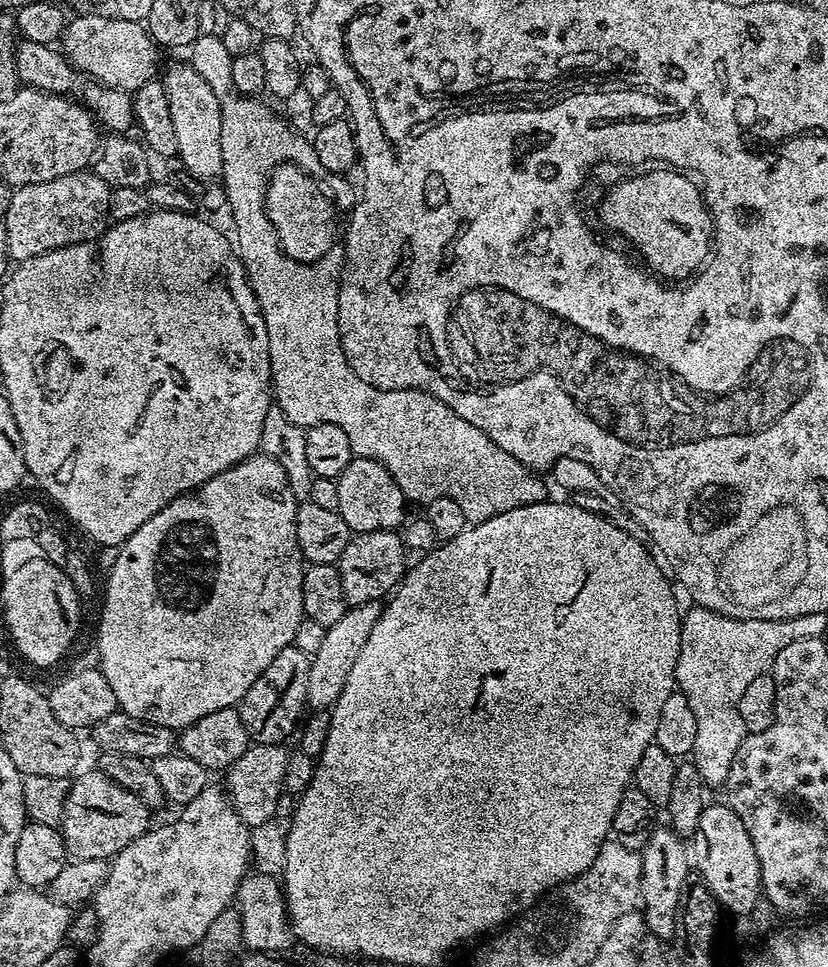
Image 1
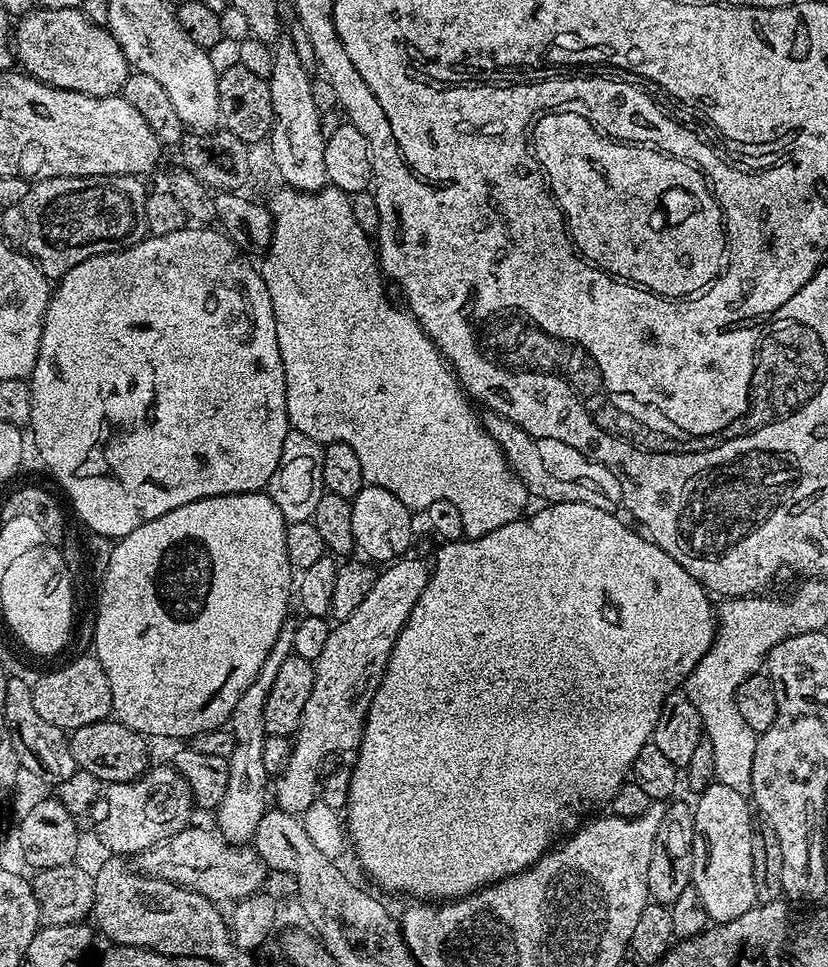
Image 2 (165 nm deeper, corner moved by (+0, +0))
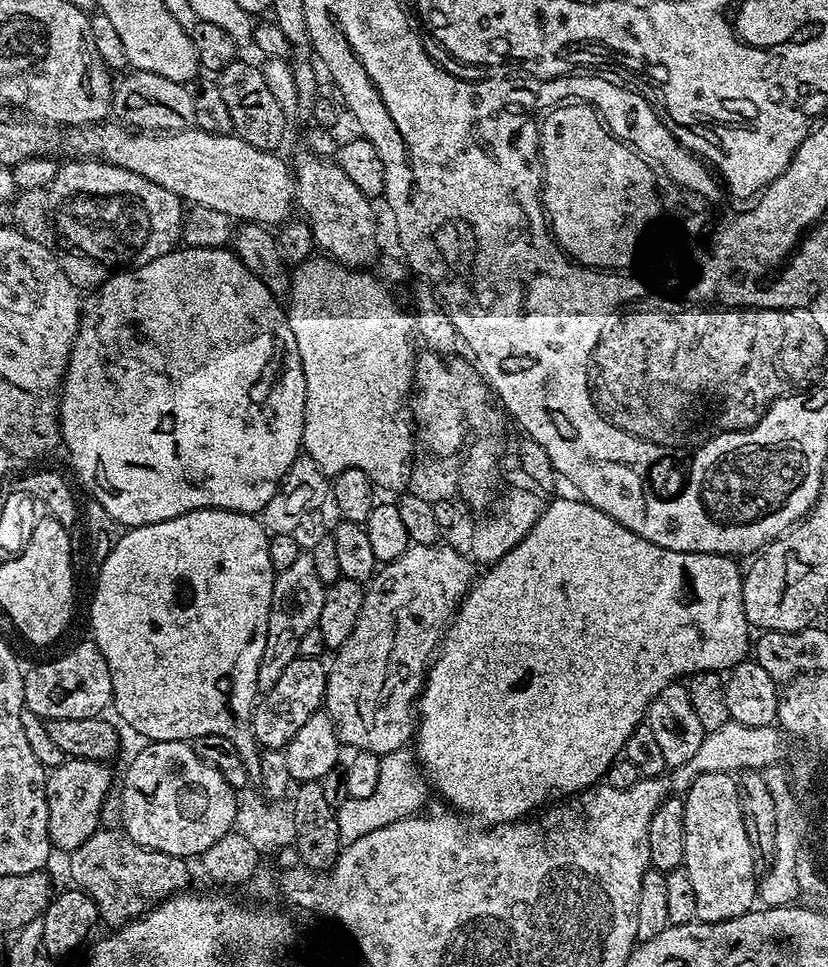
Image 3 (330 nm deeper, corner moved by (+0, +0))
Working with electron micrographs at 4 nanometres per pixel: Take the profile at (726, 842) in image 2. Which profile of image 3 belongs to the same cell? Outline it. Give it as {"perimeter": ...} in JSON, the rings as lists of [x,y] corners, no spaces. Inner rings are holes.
{"perimeter":[[[707,772],[706,774],[702,774],[702,778],[698,778],[694,782],[694,786],[690,786],[690,790],[683,793],[682,799],[684,801],[684,833],[686,834],[686,850],[684,851],[684,863],[682,866],[690,874],[690,882],[694,886],[696,920],[705,924],[717,924],[723,920],[738,918],[757,903],[758,873],[755,870],[754,854],[751,852],[750,838],[746,834],[746,825],[742,818],[741,807],[739,806],[739,786],[737,777],[727,772]]]}

